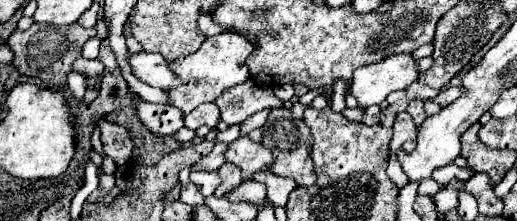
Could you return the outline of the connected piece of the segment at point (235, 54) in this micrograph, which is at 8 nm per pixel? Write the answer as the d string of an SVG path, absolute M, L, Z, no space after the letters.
M225 34L225 36L213 36L207 38L201 48L177 62L171 62L171 70L181 78L181 86L169 90L169 100L173 106L177 106L183 114L189 114L193 108L197 108L203 102L213 102L225 88L231 88L233 84L241 84L249 78L249 70L245 60L253 52L253 44L239 36L239 34Z

